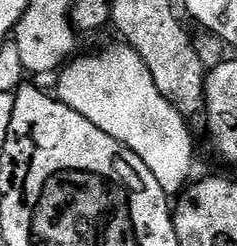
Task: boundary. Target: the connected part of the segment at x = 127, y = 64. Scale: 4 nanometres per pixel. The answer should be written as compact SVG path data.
M118 43L92 56L80 55L62 71L33 74L31 83L50 92L56 91L59 84L57 99L60 102L89 118L89 122L93 122L97 130L105 130L109 138L133 150L133 154L149 166L153 178L161 182L161 190L165 190L167 197L178 197L192 179L191 163L195 160L195 144L187 129L188 121L164 98L161 90L157 90L149 66L145 66L126 43Z

